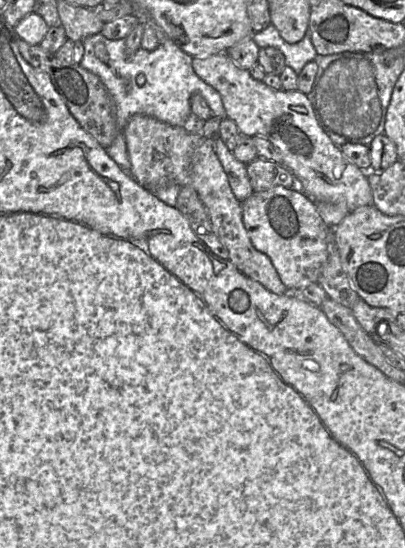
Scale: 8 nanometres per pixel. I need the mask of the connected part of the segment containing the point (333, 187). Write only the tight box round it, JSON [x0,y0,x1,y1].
[192,52,372,212]

